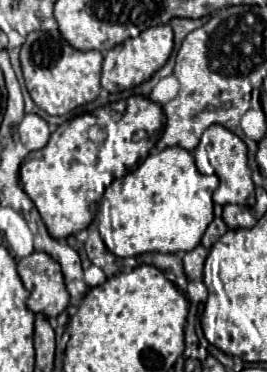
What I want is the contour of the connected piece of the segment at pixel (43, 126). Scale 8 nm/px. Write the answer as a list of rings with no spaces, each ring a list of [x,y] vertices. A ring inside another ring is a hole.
[[[28,113],[22,123],[18,125],[18,135],[20,135],[20,141],[22,145],[28,149],[28,151],[36,151],[36,149],[42,149],[46,143],[48,143],[48,137],[50,137],[50,131],[48,131],[48,123],[34,115],[34,113]]]

